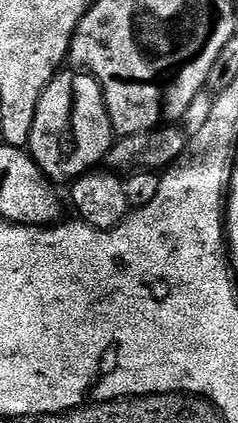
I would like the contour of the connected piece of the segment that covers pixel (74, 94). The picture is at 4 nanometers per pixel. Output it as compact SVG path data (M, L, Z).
M76 69L68 70L61 70L55 75L46 85L44 92L40 94L34 125L26 144L27 150L37 165L44 170L45 175L56 181L59 179L75 181L81 175L88 174L99 164L96 163L99 159L101 161L108 155L114 144L112 122L104 104L104 88L100 86L99 81L94 76L81 73Z

